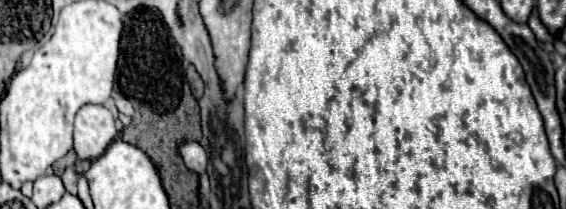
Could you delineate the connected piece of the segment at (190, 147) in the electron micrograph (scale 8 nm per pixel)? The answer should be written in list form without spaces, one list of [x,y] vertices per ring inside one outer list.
[[[195,140],[179,142],[179,154],[189,170],[199,174],[207,168],[207,152],[203,150],[203,146],[199,142],[195,142]]]

